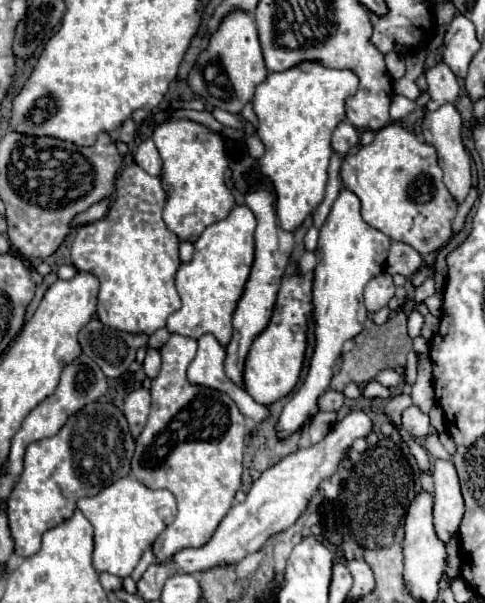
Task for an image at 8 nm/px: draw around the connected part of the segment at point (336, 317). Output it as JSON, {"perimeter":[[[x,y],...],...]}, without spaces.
{"perimeter":[[[340,189],[338,199],[334,201],[326,223],[320,227],[320,239],[316,247],[318,265],[314,271],[314,323],[316,323],[316,349],[310,361],[310,371],[304,385],[296,391],[296,395],[286,403],[280,419],[278,419],[278,433],[288,437],[296,429],[300,429],[314,413],[318,413],[318,397],[330,385],[332,365],[342,353],[344,341],[356,337],[368,311],[364,307],[362,291],[366,283],[380,275],[386,263],[386,253],[390,247],[390,237],[372,229],[360,215],[360,199],[350,189]]]}

